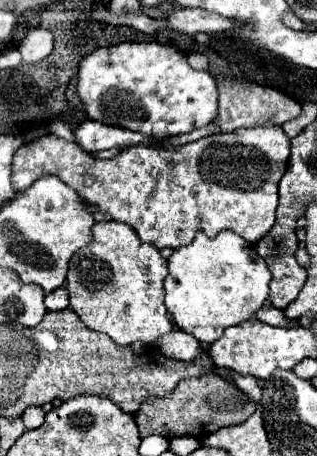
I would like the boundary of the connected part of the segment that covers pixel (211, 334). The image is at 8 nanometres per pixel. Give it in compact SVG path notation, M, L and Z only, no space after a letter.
M219 231L215 237L197 233L191 245L173 251L165 279L165 305L181 331L195 335L203 345L211 345L227 327L251 319L263 307L271 271L255 251L253 243L233 231Z

